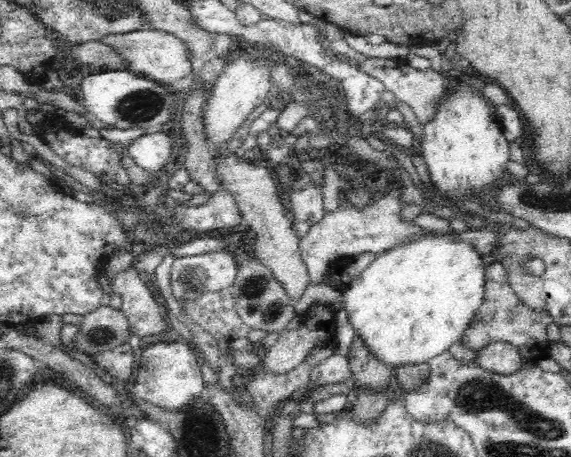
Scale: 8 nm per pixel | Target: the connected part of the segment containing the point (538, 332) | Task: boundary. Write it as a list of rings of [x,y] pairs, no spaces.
[[[527,254],[519,266],[520,268],[512,268],[510,263],[506,265],[502,259],[496,258],[486,266],[486,290],[483,303],[464,329],[460,342],[472,350],[490,341],[509,342],[514,345],[520,358],[526,363],[538,362],[549,356],[549,344],[552,340],[548,338],[547,329],[554,322],[554,317],[546,310],[532,310],[519,300],[519,296],[510,284],[510,270],[516,269],[516,272],[524,275],[542,276],[546,272],[546,261],[540,258],[540,255]]]

